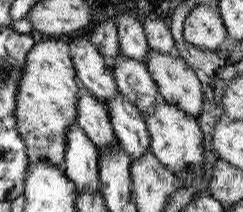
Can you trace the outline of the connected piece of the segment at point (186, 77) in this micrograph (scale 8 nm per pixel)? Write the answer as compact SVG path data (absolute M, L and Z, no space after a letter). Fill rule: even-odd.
M150 49L145 64L161 98L199 120L203 111L203 85L187 62L176 52L161 54Z

